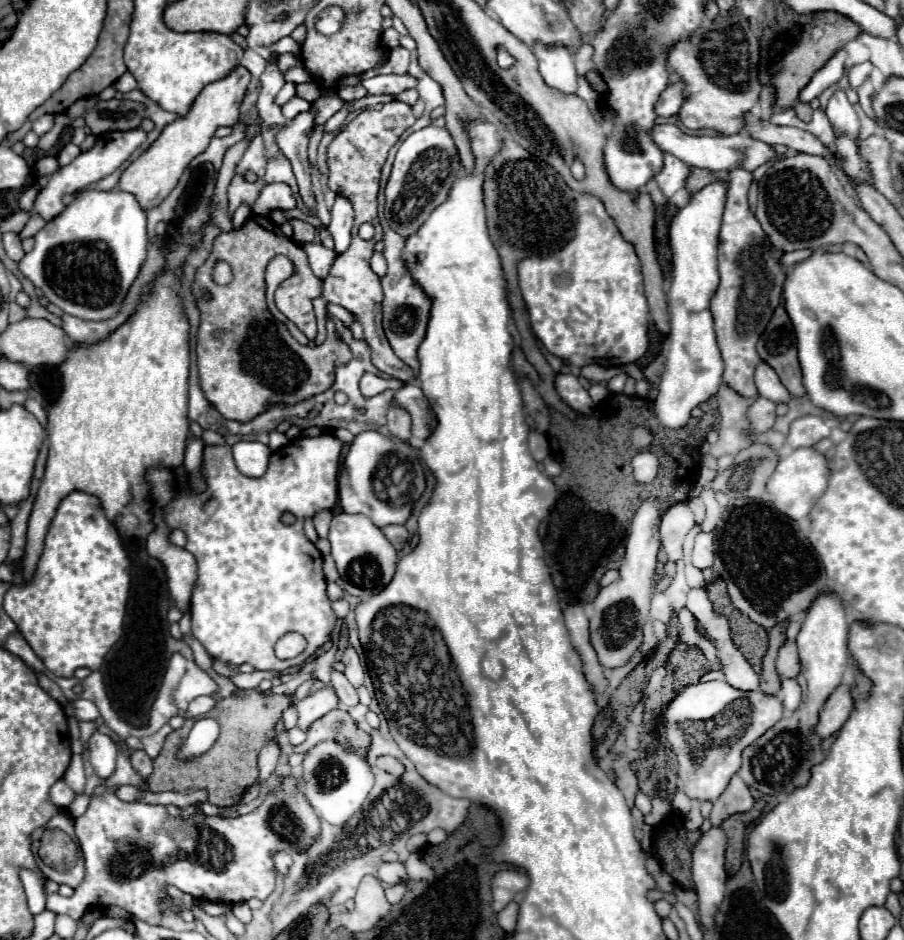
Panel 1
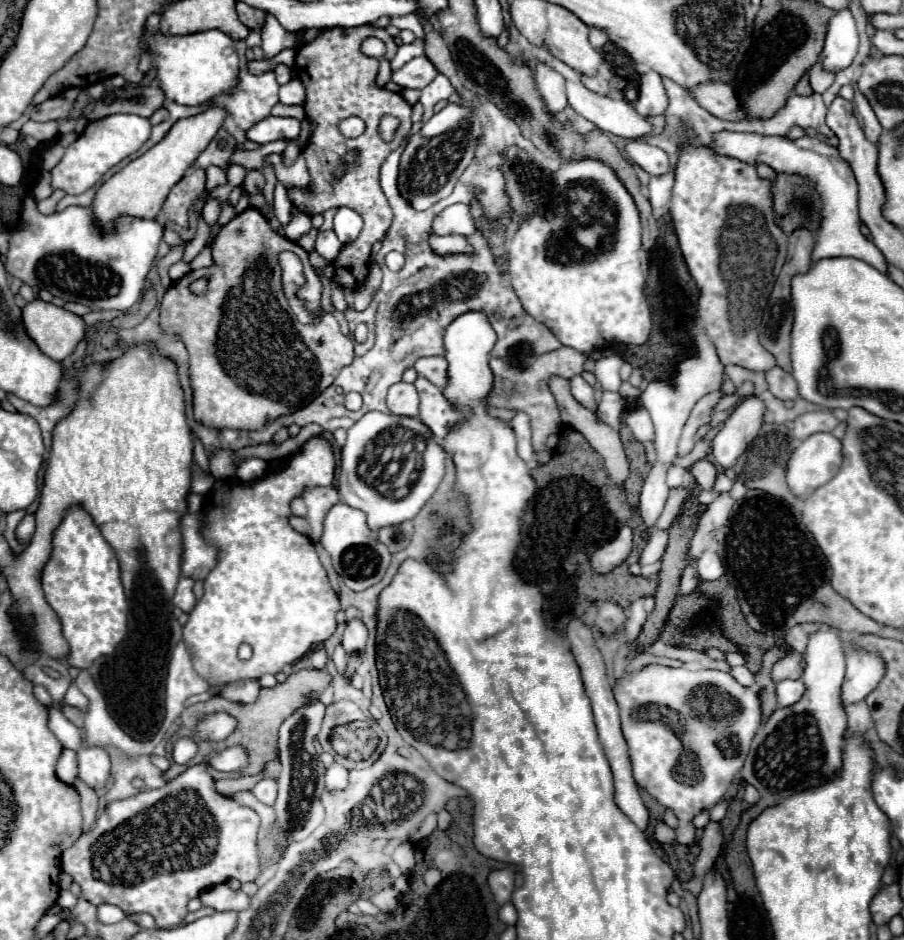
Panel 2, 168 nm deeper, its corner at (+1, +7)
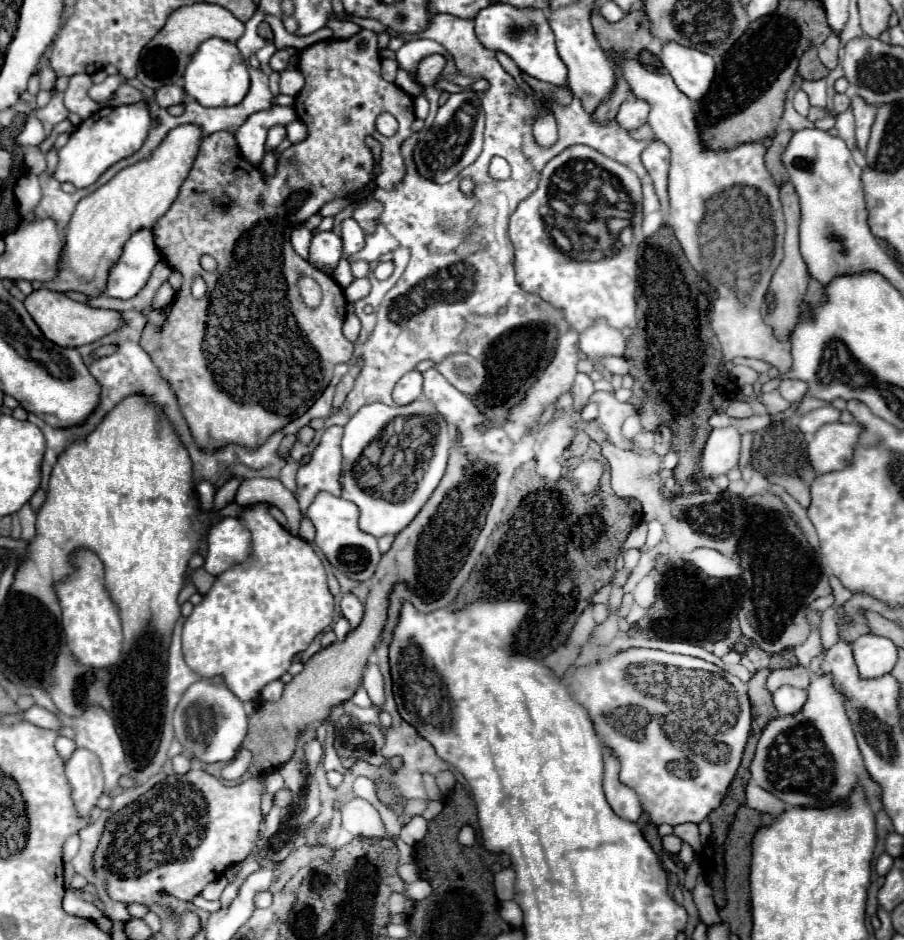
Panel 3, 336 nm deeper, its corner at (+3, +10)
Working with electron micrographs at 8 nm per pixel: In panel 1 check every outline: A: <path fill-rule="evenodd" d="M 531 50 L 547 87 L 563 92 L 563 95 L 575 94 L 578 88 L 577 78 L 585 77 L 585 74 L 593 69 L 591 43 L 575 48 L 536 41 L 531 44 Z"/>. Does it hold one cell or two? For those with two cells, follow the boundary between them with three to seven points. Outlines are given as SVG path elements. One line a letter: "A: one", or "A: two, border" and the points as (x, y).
A: two, border (576, 48), (573, 51), (573, 61), (576, 72), (579, 75)

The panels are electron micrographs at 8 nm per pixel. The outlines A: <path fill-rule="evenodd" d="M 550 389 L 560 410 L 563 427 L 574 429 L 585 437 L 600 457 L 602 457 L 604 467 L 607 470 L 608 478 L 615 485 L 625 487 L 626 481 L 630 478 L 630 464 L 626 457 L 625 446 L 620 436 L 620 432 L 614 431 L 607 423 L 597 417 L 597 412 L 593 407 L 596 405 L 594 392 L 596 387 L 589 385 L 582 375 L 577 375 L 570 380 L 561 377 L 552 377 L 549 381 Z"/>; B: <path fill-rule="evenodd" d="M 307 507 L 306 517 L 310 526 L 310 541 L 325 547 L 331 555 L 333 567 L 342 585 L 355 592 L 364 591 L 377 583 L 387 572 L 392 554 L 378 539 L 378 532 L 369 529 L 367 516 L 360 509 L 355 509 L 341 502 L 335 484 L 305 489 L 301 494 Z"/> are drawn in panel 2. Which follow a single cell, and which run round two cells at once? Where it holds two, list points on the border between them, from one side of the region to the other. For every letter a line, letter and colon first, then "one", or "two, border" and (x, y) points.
A: two, border (570, 380), (571, 394), (578, 401), (592, 408)
B: two, border (340, 502), (337, 502), (324, 515), (322, 530), (317, 541), (318, 544)

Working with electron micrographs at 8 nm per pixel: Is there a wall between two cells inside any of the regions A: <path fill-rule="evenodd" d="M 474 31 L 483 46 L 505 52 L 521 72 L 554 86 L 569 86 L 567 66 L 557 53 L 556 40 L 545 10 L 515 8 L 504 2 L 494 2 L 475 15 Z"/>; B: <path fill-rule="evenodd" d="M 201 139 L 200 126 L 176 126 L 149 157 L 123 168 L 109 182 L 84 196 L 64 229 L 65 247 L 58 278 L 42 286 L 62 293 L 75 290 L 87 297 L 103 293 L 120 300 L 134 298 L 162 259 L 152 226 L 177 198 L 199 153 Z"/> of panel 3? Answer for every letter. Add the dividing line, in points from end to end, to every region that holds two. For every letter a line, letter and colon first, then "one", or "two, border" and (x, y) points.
A: one
B: two, border (151, 229), (141, 227), (126, 240), (118, 257), (108, 268), (102, 292)

